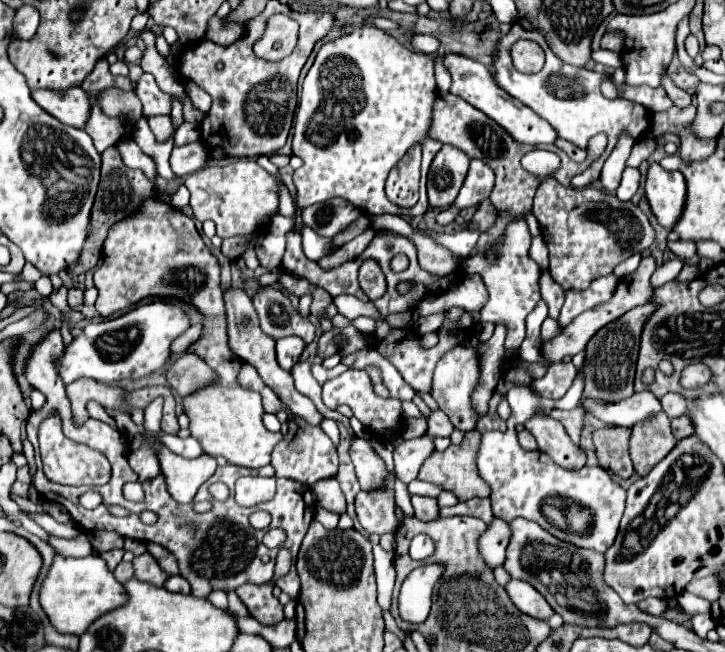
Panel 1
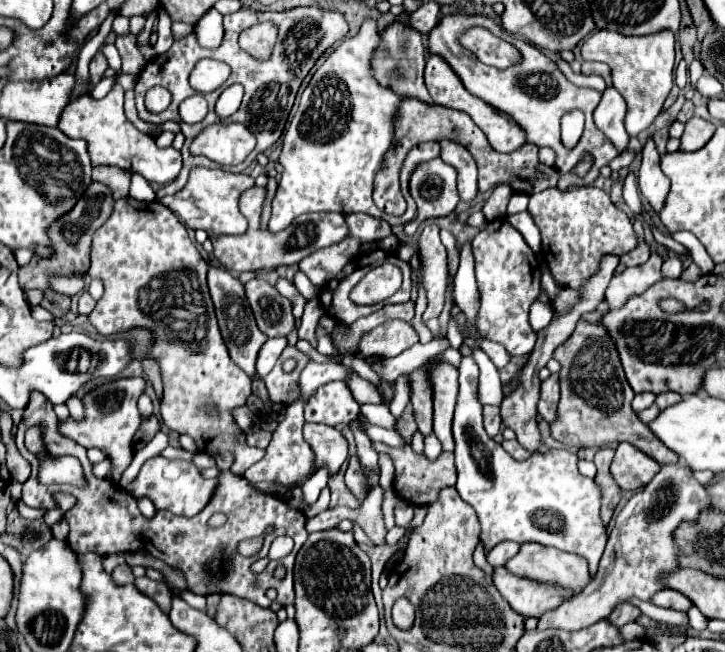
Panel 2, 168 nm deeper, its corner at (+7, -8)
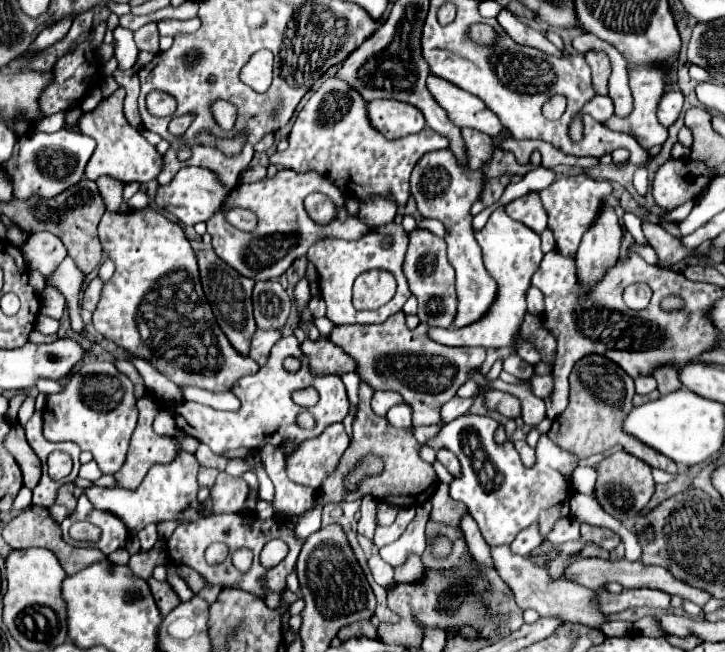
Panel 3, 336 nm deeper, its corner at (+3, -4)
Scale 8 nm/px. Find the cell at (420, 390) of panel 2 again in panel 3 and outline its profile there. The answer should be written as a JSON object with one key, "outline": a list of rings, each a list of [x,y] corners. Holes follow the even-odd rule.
{"outline":[[[395,313],[377,325],[337,325],[329,339],[355,361],[355,373],[375,391],[397,391],[413,407],[413,425],[435,425],[445,401],[467,381],[469,371],[481,367],[485,349],[453,349],[437,345],[427,337],[427,325],[407,329],[405,313]]]}

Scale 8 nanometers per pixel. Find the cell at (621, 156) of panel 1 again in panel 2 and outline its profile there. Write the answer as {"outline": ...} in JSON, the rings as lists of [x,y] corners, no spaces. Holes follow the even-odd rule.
{"outline":[[[607,87],[603,91],[601,103],[593,113],[595,125],[607,135],[607,139],[615,145],[619,153],[623,153],[629,145],[629,133],[625,131],[625,113],[627,103],[615,87]]]}

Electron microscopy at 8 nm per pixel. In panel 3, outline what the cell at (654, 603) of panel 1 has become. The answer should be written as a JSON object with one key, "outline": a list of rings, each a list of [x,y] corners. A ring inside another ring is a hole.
{"outline":[[[509,545],[491,547],[491,559],[493,559],[495,571],[509,585],[509,589],[515,595],[517,605],[523,611],[535,609],[541,617],[557,617],[561,623],[581,623],[587,627],[599,627],[605,621],[605,615],[599,609],[595,609],[595,603],[591,601],[591,597],[593,597],[591,589],[585,589],[579,583],[565,581],[565,579],[549,581],[549,575],[545,573],[545,569],[531,563],[529,557],[511,553]]]}

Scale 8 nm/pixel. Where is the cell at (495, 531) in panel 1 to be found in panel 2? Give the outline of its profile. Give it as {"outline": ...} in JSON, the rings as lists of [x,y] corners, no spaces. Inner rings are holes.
{"outline":[[[501,541],[487,553],[487,563],[491,563],[493,567],[501,567],[517,553],[517,549],[519,549],[519,543],[515,541]]]}

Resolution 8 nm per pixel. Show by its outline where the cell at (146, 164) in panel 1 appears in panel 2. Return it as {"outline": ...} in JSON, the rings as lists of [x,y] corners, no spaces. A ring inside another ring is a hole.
{"outline":[[[131,173],[131,187],[129,187],[129,195],[137,201],[153,201],[155,199],[155,191],[151,189],[151,185],[145,181],[145,177],[141,177],[139,173]]]}

